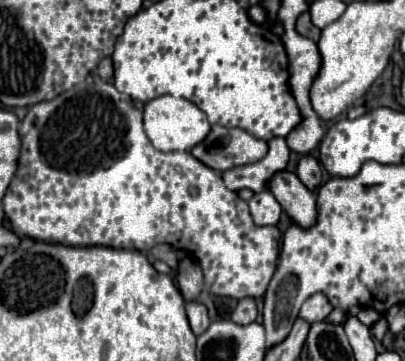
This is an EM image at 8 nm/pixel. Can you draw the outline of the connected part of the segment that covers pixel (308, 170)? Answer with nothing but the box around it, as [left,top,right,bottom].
[296,155,322,191]

